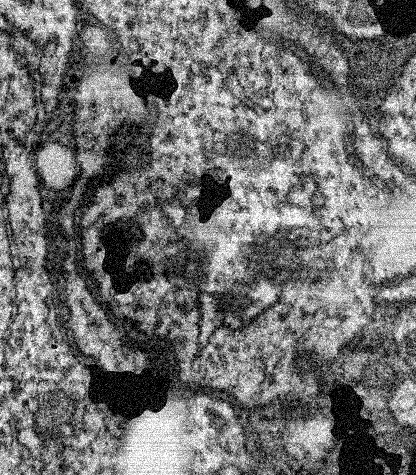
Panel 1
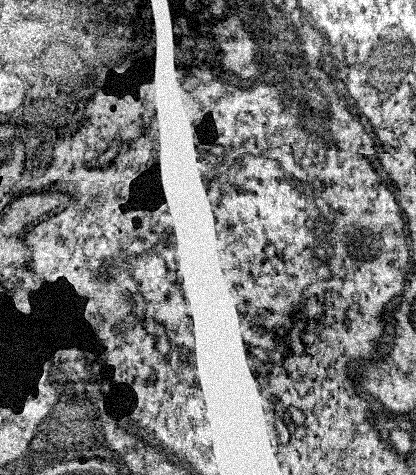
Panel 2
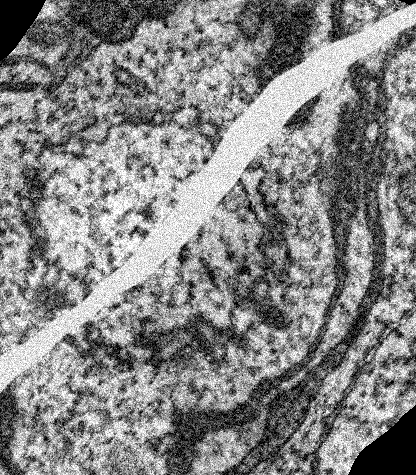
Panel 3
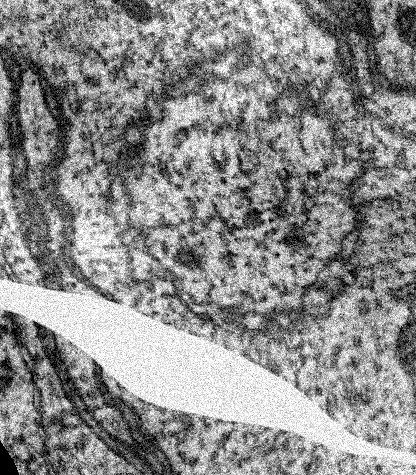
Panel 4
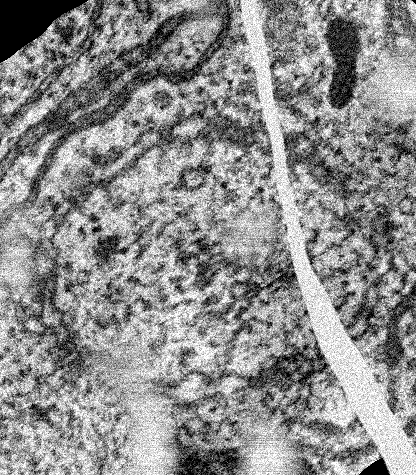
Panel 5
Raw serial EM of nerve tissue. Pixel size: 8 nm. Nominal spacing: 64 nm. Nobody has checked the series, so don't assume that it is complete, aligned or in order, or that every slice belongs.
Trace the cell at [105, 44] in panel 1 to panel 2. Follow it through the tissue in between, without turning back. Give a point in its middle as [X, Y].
[402, 443]

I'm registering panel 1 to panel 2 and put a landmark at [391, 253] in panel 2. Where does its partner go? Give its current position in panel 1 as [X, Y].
[90, 229]

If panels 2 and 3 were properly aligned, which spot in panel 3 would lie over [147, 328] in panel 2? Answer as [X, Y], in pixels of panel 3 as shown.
[39, 231]

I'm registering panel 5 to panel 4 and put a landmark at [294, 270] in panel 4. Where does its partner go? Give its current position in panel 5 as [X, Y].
[166, 334]

